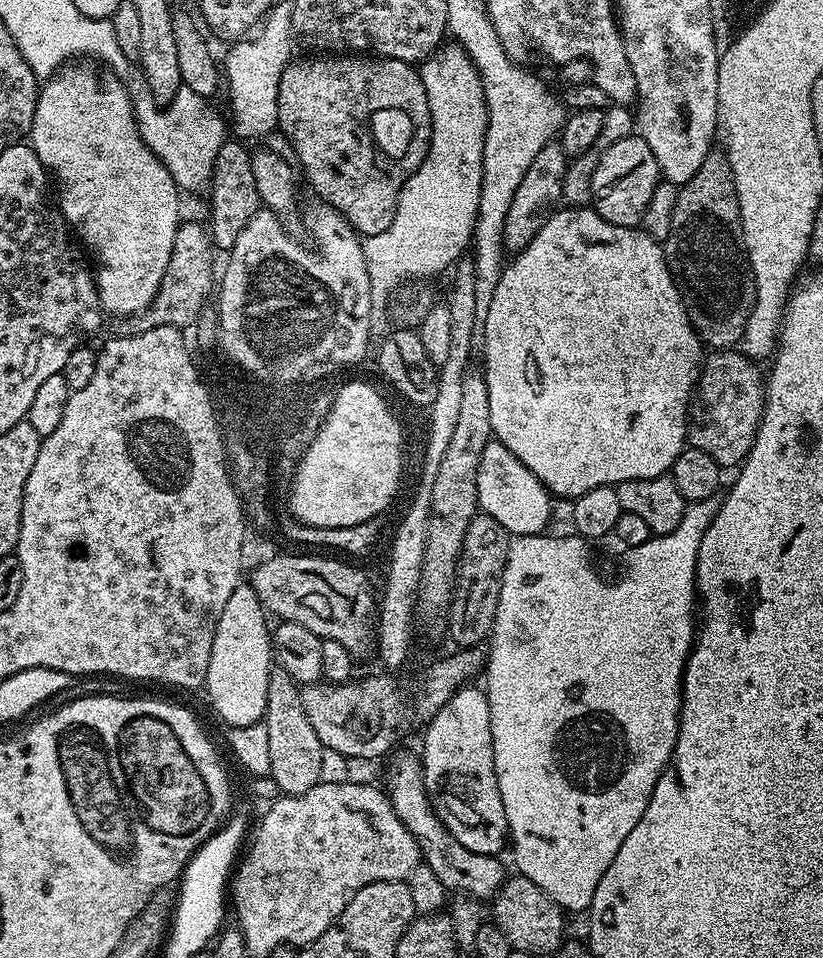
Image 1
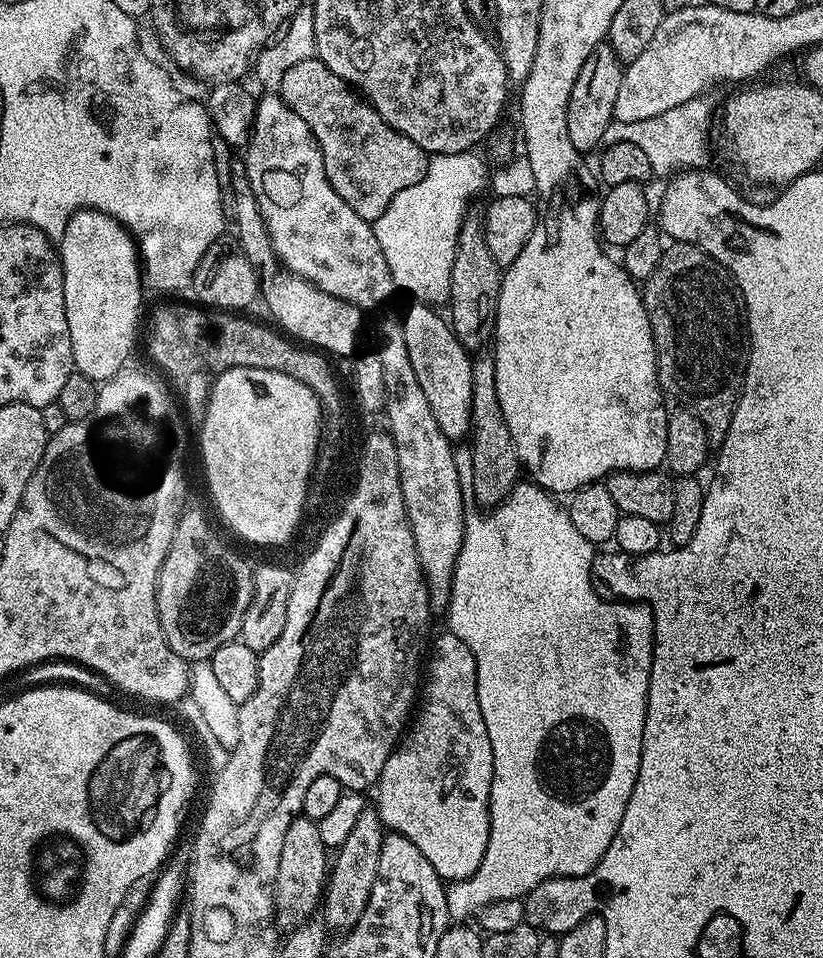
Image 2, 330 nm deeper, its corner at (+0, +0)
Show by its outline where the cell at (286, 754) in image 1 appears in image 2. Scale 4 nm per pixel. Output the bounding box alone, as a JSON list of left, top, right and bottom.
[274,814,330,933]

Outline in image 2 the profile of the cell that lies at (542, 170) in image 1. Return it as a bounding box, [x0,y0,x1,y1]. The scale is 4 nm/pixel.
[566,42,625,154]

